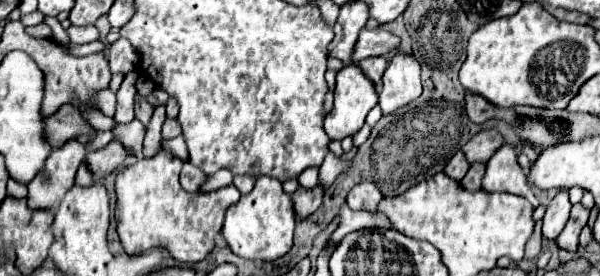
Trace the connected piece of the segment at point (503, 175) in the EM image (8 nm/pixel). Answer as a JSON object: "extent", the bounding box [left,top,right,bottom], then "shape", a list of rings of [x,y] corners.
{"extent":[482,144,540,208],"shape":[[[508,144],[502,146],[502,150],[498,150],[490,162],[486,164],[486,174],[482,180],[482,188],[486,192],[510,192],[510,194],[518,194],[528,198],[528,202],[538,208],[540,202],[538,198],[532,194],[530,184],[526,180],[524,170],[518,164],[516,158],[516,150],[510,148]]]}

